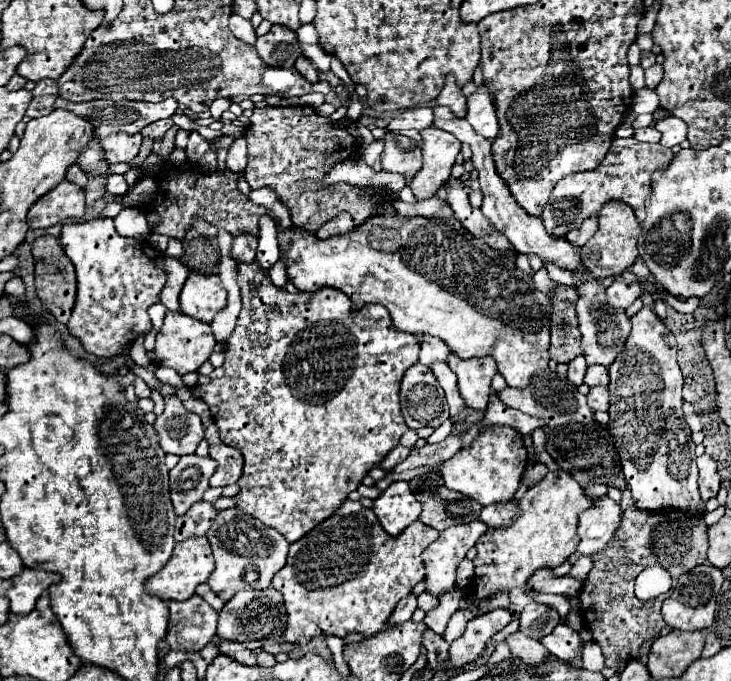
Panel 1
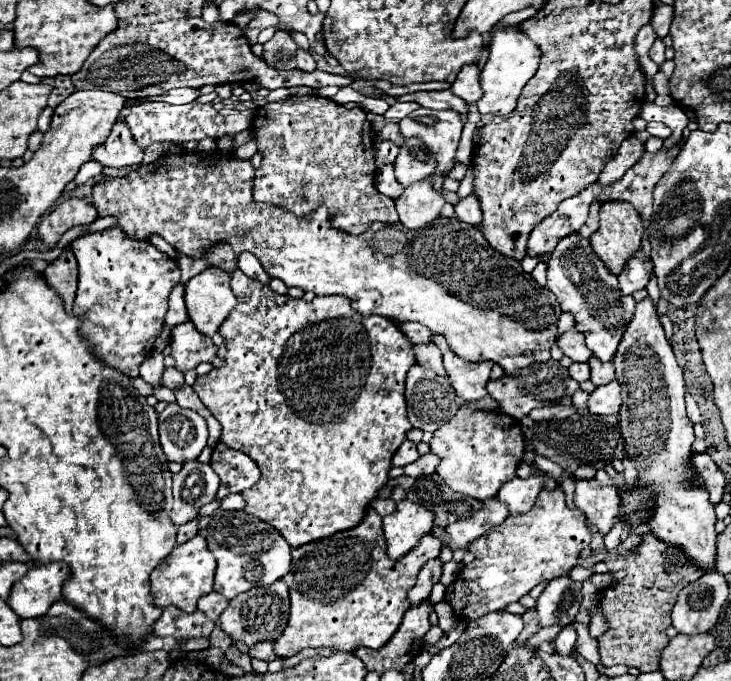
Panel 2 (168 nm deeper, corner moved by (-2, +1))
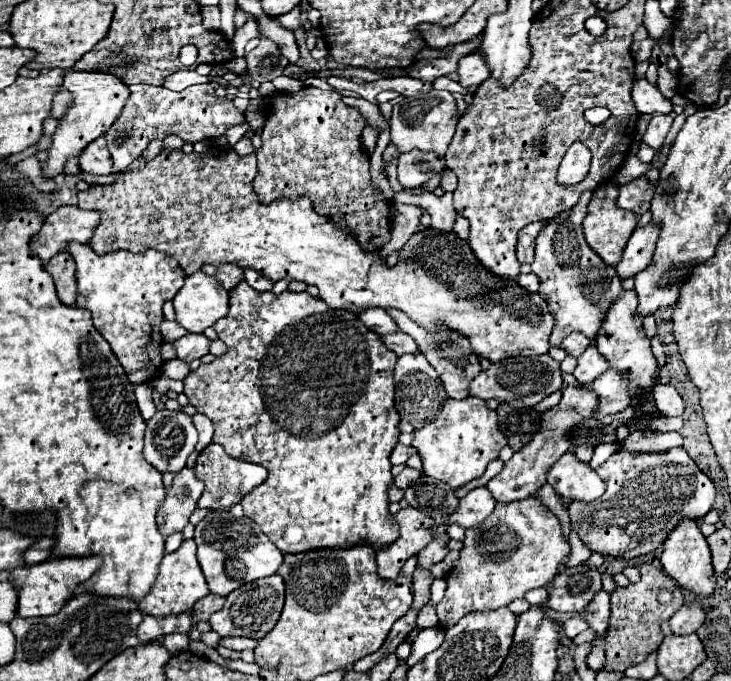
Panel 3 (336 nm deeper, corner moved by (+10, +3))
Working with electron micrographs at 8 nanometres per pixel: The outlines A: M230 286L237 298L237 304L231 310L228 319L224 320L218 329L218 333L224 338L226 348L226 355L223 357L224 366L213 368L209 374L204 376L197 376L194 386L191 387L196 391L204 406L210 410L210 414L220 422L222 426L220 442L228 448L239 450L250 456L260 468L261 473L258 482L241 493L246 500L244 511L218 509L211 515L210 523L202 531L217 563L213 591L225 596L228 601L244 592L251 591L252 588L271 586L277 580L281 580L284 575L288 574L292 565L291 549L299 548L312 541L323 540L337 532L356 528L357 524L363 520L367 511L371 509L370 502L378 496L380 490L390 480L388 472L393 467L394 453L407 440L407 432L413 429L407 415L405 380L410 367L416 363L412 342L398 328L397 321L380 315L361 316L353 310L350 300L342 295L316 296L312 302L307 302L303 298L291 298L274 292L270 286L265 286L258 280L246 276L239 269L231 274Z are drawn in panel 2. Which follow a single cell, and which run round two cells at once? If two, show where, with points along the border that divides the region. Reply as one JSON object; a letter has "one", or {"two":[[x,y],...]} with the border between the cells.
{"A":{"two":[[244,511],[269,523],[291,548]]}}

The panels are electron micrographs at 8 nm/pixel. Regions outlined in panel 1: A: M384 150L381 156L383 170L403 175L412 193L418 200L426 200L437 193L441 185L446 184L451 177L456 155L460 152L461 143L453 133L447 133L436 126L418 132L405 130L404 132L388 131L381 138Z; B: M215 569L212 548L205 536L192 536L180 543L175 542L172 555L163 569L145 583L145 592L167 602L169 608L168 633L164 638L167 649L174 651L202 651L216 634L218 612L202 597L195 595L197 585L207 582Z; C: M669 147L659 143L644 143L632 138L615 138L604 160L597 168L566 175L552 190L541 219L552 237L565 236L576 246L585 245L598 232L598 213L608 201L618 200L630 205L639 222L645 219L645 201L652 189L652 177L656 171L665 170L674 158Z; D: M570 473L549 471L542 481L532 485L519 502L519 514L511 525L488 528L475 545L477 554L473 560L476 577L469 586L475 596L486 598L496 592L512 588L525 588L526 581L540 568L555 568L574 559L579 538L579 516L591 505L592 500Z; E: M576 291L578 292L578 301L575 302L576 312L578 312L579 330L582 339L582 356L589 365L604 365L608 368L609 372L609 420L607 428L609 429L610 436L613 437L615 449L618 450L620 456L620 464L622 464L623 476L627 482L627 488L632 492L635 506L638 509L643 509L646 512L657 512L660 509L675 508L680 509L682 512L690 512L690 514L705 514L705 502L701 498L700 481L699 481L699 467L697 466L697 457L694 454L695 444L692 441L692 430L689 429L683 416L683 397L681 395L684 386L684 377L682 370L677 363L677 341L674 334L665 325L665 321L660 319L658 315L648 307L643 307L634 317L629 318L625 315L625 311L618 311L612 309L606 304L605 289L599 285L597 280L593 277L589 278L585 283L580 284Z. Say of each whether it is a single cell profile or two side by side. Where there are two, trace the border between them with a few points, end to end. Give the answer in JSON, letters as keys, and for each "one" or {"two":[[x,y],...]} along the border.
{"A":{"two":[[420,132],[422,164],[407,182]]},"B":{"two":[[194,595],[192,594],[184,600],[170,599],[167,602]]},"C":{"two":[[596,216],[591,214],[564,235]]},"D":"one","E":{"two":[[630,318],[630,331],[624,348],[609,367]]}}

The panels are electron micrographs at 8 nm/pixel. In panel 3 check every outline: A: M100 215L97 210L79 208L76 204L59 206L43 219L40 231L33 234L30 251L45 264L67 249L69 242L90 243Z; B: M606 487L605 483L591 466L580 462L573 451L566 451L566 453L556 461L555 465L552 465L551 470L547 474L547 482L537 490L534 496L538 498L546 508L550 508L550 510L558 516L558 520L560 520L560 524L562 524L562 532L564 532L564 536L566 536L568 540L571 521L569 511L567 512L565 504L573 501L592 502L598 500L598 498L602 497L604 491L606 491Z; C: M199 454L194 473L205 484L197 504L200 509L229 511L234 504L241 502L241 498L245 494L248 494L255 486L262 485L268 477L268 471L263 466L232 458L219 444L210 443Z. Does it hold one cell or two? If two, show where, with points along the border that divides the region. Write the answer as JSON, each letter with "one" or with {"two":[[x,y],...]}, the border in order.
{"A":"one","B":{"two":[[547,481],[557,492],[567,502]]},"C":"one"}

